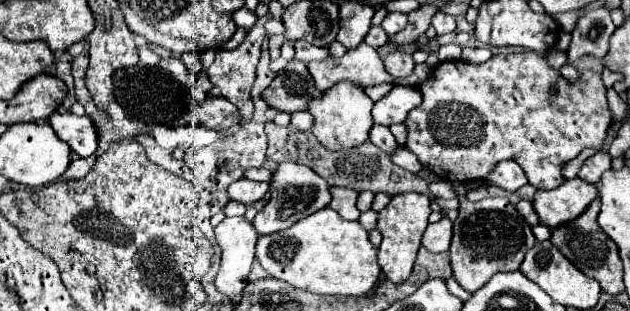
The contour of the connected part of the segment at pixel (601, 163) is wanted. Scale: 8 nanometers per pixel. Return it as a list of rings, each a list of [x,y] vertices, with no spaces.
[[[597,152],[589,160],[585,160],[583,168],[579,170],[579,178],[589,184],[595,184],[595,182],[599,182],[601,174],[607,172],[609,168],[611,168],[611,156],[607,152]]]

